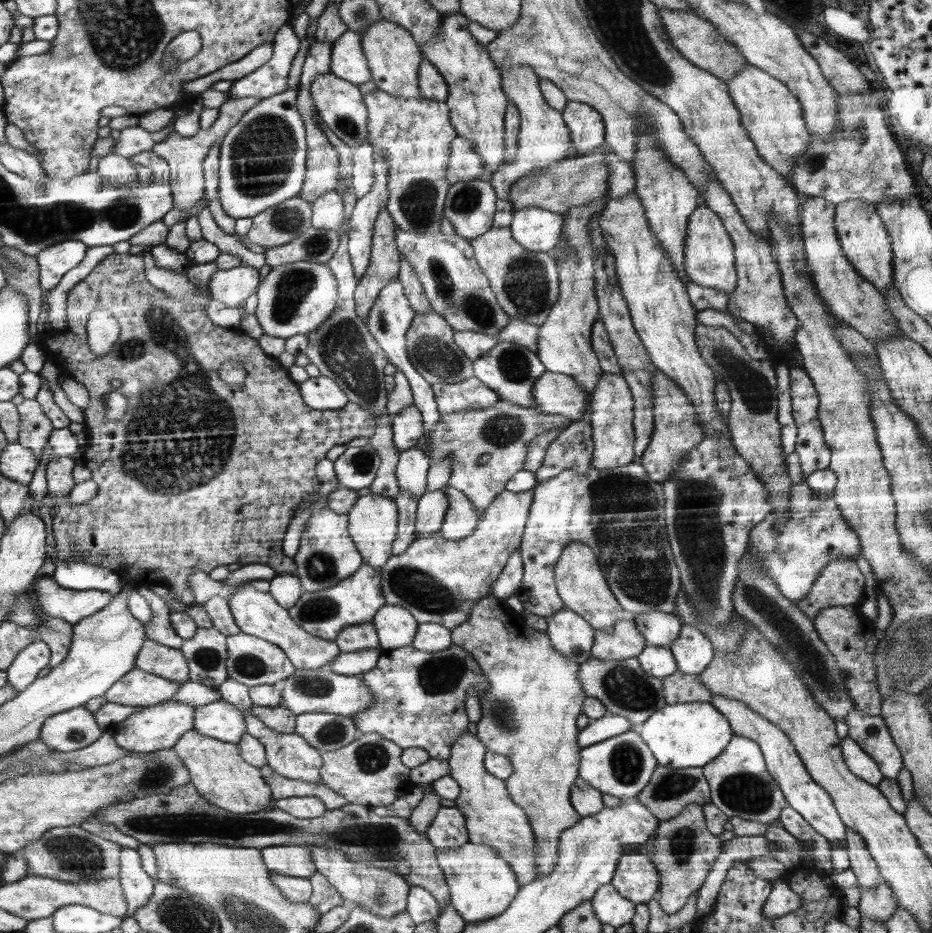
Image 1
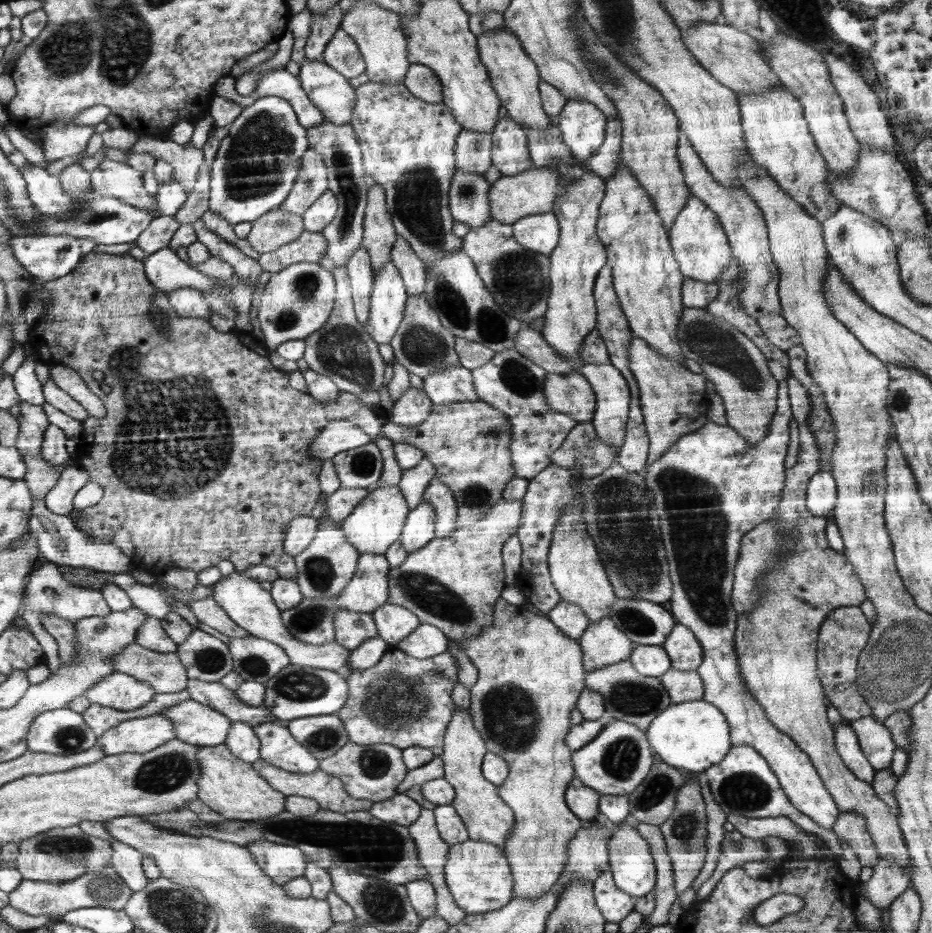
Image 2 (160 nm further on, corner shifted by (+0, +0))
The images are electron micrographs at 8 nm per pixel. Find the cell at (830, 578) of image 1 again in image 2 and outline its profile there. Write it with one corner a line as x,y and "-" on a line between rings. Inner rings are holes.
792,375
785,381
788,385
791,411
799,424
800,449
795,466
786,470
786,484
783,488
782,497
780,497
779,506
773,516
779,518
777,526
779,526
780,535
786,537
790,530
798,530
800,536
798,536
798,541
793,546
791,553
786,553
783,557
780,557
777,560
777,565
771,571
768,571
767,575
761,580
763,586
765,586
765,593
759,598
756,607
739,616
736,646
741,675
759,705
765,710
770,722
779,727
783,734
790,735
798,744
800,750
804,751
804,754
812,754
812,763
815,769
819,774
824,774
824,782
828,782
827,790
832,790
832,794
836,794
836,806
839,811
842,814
844,812
856,812
856,814
865,818
868,832
876,845
880,858
898,863
910,880
909,888
913,889
911,888
912,866
907,846
898,826
898,816
892,815
886,803
876,797
870,783
858,778
844,764
842,756
836,751
834,726
830,724
827,718
826,694
818,673
819,630
828,614
832,613
833,610
844,606
860,606
866,600
867,595
866,588
860,582
859,575
855,573
851,562
848,562
848,559
842,553
834,551
828,545
825,534
826,520
812,516
807,509
807,486
810,484
811,478
820,472
819,448
814,433
807,425
812,401
810,401
808,391

